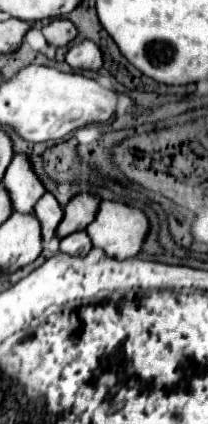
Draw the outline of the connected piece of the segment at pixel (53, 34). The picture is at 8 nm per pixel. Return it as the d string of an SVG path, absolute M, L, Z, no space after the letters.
M57 18L53 22L49 22L47 26L43 26L43 36L45 40L55 46L55 48L63 48L63 46L69 46L75 38L77 38L77 28L71 20L67 18Z

